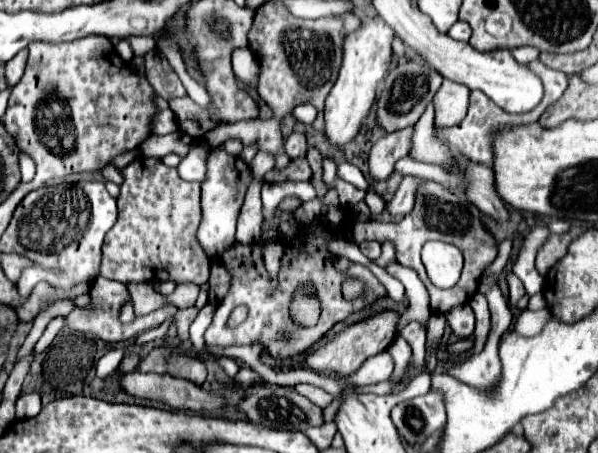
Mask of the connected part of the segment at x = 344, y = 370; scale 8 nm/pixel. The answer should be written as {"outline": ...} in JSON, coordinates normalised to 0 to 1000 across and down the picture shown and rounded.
{"outline":[[[637,687],[637,691],[627,691],[600,713],[590,713],[584,722],[577,722],[574,731],[567,731],[557,748],[550,748],[543,762],[537,762],[533,770],[520,775],[513,784],[513,806],[523,815],[523,819],[550,819],[550,823],[564,823],[564,828],[587,828],[594,823],[607,797],[614,797],[617,788],[644,775],[661,740],[664,740],[664,713],[667,713],[667,691],[664,687]]]}

